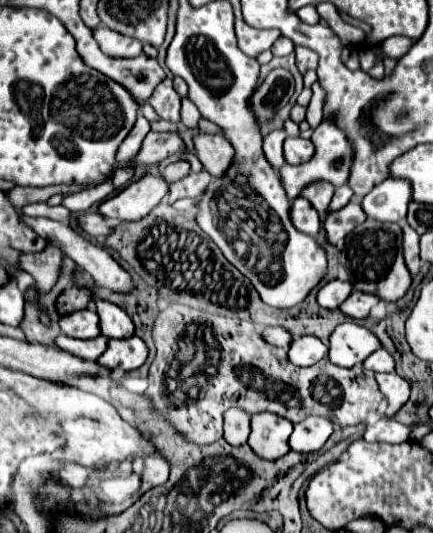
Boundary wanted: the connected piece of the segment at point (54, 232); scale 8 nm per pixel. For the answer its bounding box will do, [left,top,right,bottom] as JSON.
[23,215,133,293]

